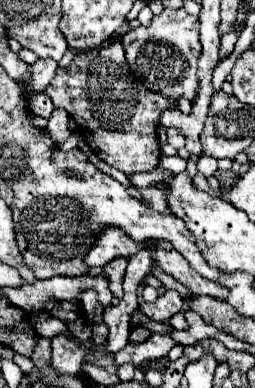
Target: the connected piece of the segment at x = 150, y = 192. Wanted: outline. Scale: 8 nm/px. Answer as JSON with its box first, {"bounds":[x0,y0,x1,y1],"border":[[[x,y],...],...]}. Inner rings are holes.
{"bounds":[142,187,170,213],"border":[[[148,187],[142,191],[144,199],[148,201],[148,205],[154,209],[154,211],[160,211],[160,213],[170,213],[168,209],[168,203],[166,203],[166,195],[164,191],[160,191],[158,187]]]}

